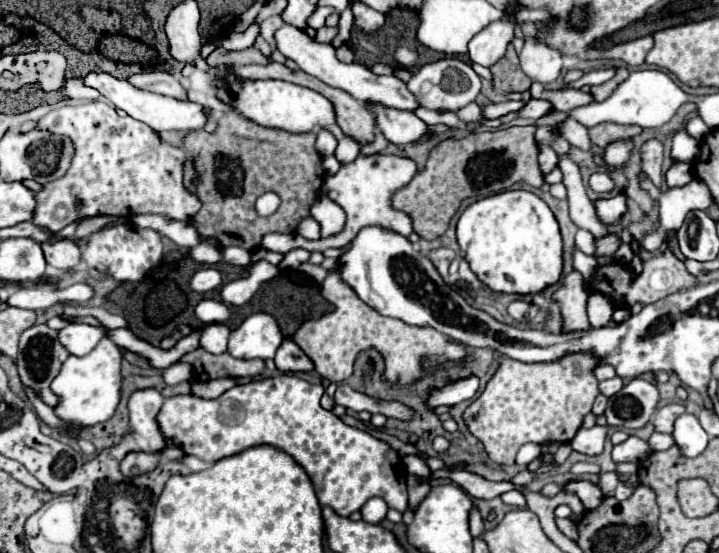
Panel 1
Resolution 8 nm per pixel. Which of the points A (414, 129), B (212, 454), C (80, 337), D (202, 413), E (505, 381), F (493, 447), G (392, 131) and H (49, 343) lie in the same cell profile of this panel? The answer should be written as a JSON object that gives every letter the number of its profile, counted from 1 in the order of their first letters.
{"A":1,"B":2,"C":3,"D":2,"E":4,"F":4,"G":1,"H":5}

